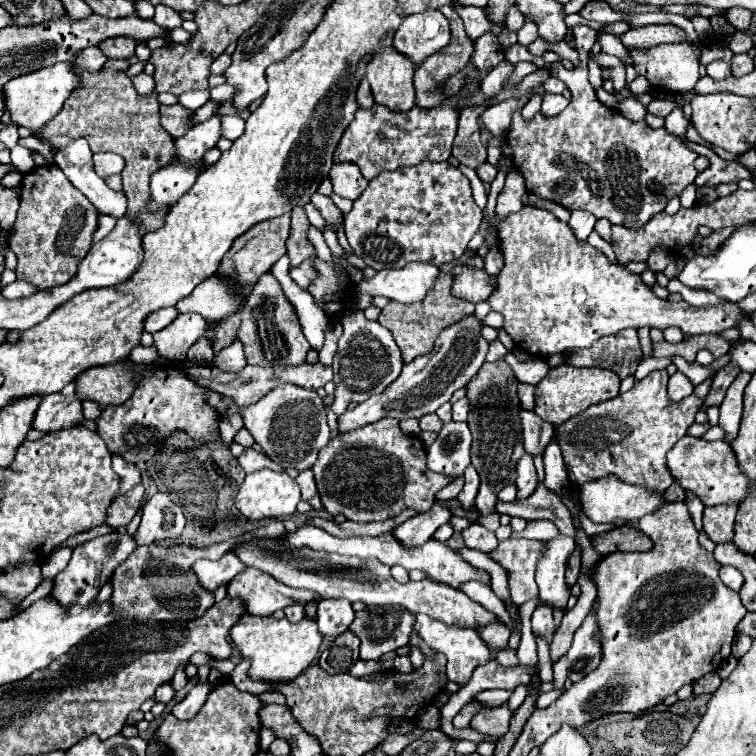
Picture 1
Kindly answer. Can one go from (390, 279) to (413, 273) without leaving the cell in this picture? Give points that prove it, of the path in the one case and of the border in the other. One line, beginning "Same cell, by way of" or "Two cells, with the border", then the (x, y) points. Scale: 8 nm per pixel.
Same cell, by way of (401, 276)

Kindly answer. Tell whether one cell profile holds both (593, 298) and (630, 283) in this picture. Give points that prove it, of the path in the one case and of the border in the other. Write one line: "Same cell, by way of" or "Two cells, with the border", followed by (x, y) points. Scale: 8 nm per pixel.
Same cell, by way of (613, 296)

